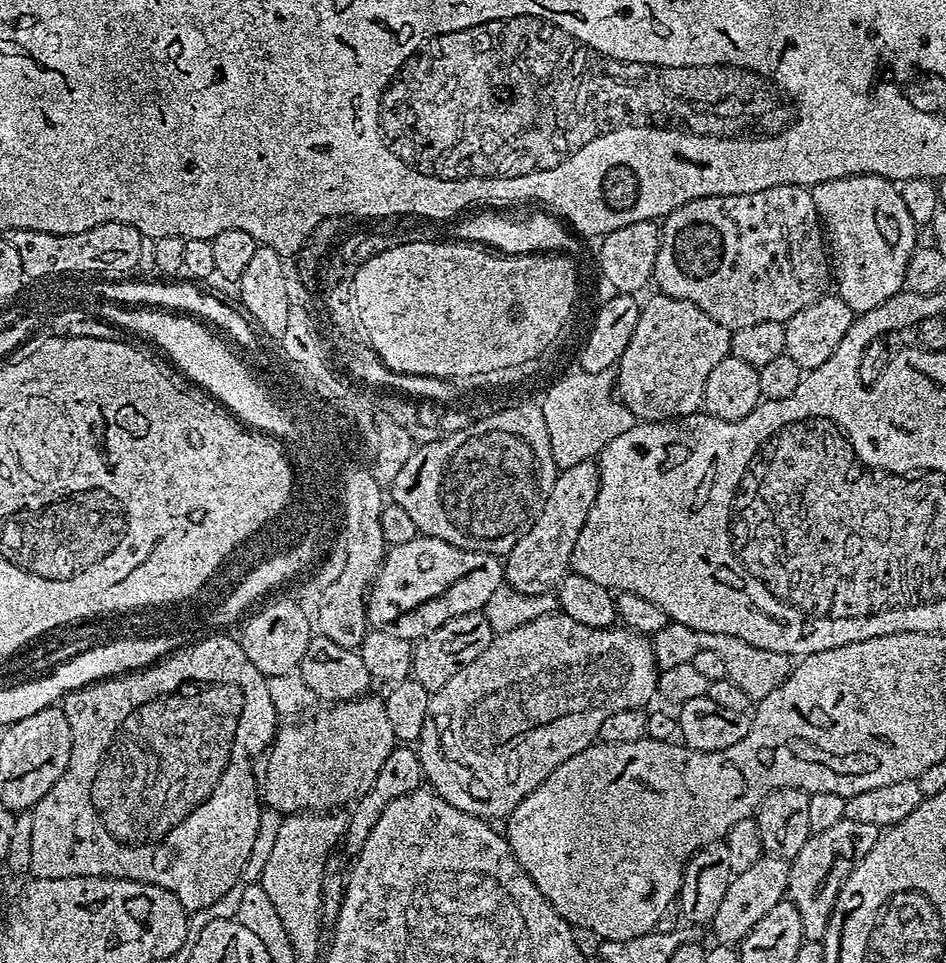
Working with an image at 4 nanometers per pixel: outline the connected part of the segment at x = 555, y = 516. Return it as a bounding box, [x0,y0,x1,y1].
[503,459,600,596]

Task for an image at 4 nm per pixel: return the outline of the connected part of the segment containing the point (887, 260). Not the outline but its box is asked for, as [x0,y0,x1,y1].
[810,176,918,314]

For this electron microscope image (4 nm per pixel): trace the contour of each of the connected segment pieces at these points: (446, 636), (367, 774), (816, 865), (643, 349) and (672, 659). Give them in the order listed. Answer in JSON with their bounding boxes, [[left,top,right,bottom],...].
[[411,611,494,694],[258,694,398,814],[786,818,881,941],[614,294,732,422],[650,622,794,702]]

